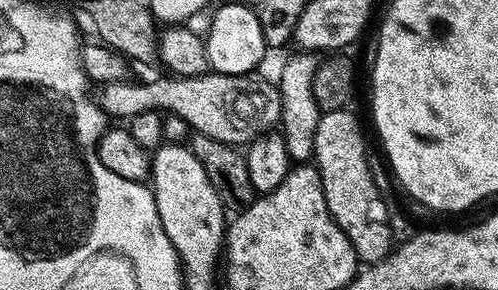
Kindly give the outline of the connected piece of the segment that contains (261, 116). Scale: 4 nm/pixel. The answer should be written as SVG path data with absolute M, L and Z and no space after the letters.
M207 71L200 77L175 77L165 75L159 81L150 81L147 85L132 85L131 80L111 81L103 84L100 108L107 118L123 117L129 119L150 110L165 111L167 114L179 116L194 133L203 133L225 145L246 147L262 134L271 132L282 120L282 100L278 94L278 86L273 80L265 81L259 75L241 73L215 73Z

